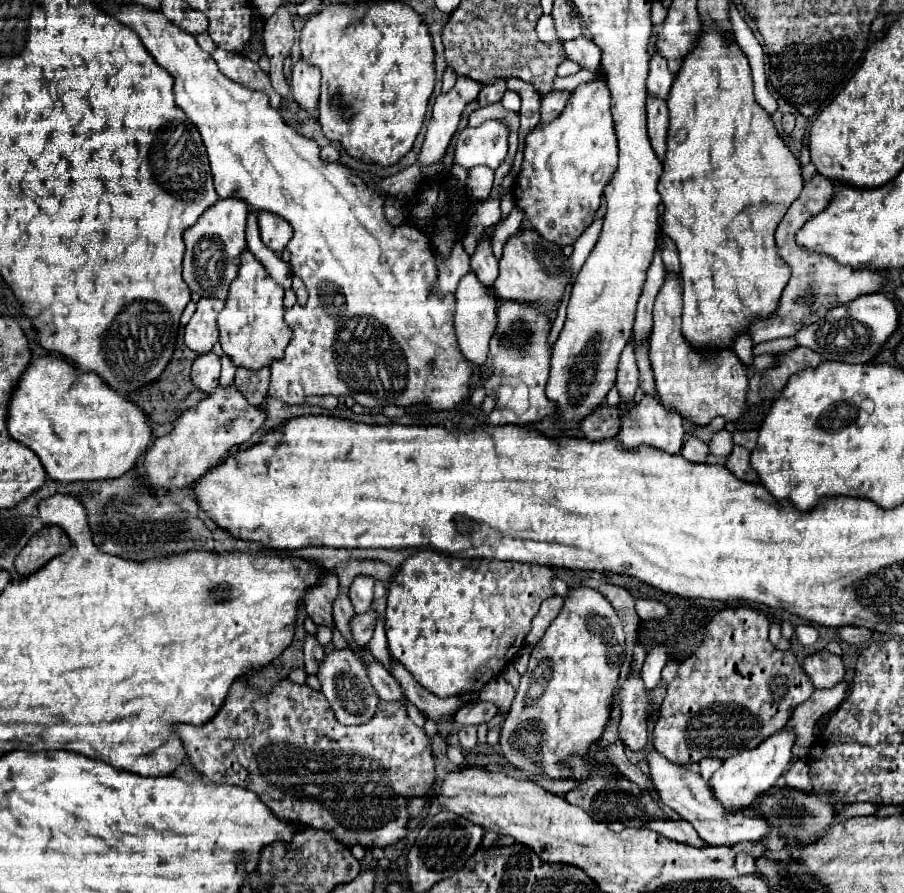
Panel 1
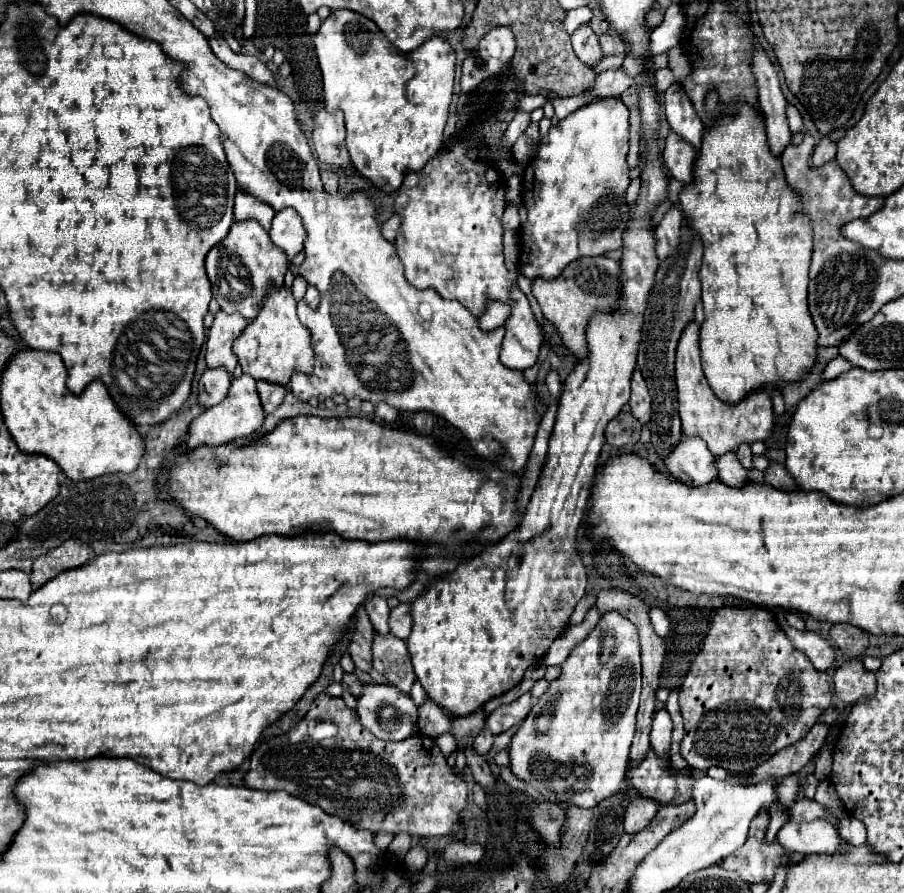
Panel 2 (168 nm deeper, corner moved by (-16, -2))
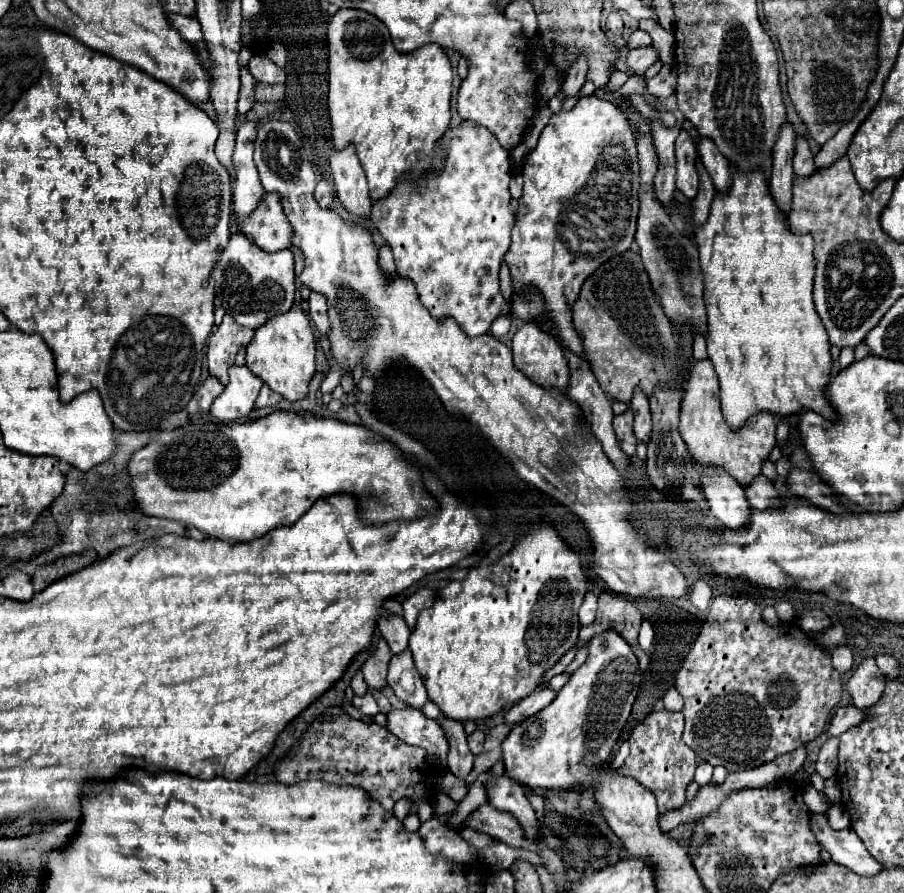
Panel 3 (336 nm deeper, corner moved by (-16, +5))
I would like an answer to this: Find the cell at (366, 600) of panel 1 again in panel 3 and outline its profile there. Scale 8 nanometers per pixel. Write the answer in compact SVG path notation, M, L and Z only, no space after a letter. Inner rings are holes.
M390 616L390 618L382 620L378 624L378 630L384 636L384 640L390 644L394 654L402 654L408 648L410 628L406 626L406 622L400 616Z

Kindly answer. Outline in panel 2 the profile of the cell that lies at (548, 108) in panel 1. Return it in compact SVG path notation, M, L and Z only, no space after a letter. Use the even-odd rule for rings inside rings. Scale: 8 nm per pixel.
M614 69L614 71L604 71L596 77L592 89L584 89L586 95L594 95L598 99L606 99L606 97L618 97L622 91L626 91L630 85L634 85L634 79L626 77L622 73L622 69Z

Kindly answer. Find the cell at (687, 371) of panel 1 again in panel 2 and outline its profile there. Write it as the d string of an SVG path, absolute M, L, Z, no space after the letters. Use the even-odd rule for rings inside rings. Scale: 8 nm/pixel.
M690 321L686 325L686 329L678 341L676 389L678 389L678 413L682 419L682 433L702 437L714 455L736 451L740 443L764 441L770 435L770 429L774 425L774 411L772 411L770 393L764 387L748 393L738 403L724 403L716 397L716 393L708 385L708 381L702 373L702 365L700 365L698 323L696 321Z

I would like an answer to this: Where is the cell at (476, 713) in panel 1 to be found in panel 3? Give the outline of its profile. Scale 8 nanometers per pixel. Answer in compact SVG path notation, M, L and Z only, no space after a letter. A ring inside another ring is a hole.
M538 688L536 692L532 692L528 698L516 702L516 706L512 706L508 712L506 712L506 722L512 722L512 724L518 724L522 720L526 720L528 716L532 714L538 714L544 706L548 706L552 702L552 698L556 698L556 690L550 690L550 688Z

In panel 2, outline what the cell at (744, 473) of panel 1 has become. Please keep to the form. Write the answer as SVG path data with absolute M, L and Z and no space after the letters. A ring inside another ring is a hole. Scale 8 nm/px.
M770 461L768 469L764 471L764 481L768 485L776 487L776 489L782 489L782 491L794 491L794 489L798 489L798 485L792 481L792 477L784 469L784 465L780 465L776 461Z

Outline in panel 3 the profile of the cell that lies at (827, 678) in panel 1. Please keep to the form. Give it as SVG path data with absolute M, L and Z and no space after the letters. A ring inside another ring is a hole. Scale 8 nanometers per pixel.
M866 658L848 680L848 692L854 700L856 708L870 708L880 700L880 694L884 692L886 678L878 670L874 658Z

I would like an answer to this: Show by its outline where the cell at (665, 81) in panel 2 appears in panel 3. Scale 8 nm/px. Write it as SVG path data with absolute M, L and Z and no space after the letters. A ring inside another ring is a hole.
M631 75L628 81L617 90L619 95L627 97L631 94L644 95L643 79L637 75Z

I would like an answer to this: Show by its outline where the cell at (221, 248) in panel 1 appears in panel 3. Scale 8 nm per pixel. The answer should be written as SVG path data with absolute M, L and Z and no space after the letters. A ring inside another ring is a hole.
M242 232L230 236L228 246L220 252L220 260L216 270L212 272L216 280L216 296L226 310L240 326L258 328L268 318L276 314L284 314L292 308L296 296L294 282L294 260L290 250L280 252L264 252L254 246Z

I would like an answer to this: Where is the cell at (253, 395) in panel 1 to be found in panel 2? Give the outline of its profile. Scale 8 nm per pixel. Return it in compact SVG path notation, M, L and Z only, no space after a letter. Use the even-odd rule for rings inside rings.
M260 381L260 383L258 383L258 395L260 395L260 399L262 399L264 411L266 411L266 413L272 413L272 411L284 401L286 387L284 387L284 385L272 385L272 383L268 383L268 381Z

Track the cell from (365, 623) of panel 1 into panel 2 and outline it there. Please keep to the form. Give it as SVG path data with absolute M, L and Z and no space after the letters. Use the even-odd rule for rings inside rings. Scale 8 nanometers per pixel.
M400 603L398 607L394 607L390 611L390 619L388 619L388 627L390 633L394 637L406 639L410 635L412 629L412 617L410 617L410 603Z

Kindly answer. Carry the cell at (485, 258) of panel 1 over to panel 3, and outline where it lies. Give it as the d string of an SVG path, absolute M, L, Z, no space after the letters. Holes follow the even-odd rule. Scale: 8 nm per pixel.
M536 322L524 324L512 340L512 354L514 354L514 364L524 370L528 378L534 378L532 382L540 386L556 386L562 394L568 392L568 378L570 378L570 368L564 352L560 350L556 338L550 334L544 334L544 330Z

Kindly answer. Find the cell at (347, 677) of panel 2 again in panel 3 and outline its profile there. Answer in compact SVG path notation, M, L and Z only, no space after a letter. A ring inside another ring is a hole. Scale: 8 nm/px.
M368 692L366 696L354 696L354 706L364 714L364 716L376 716L380 710L378 710L378 704L374 700L374 696Z

